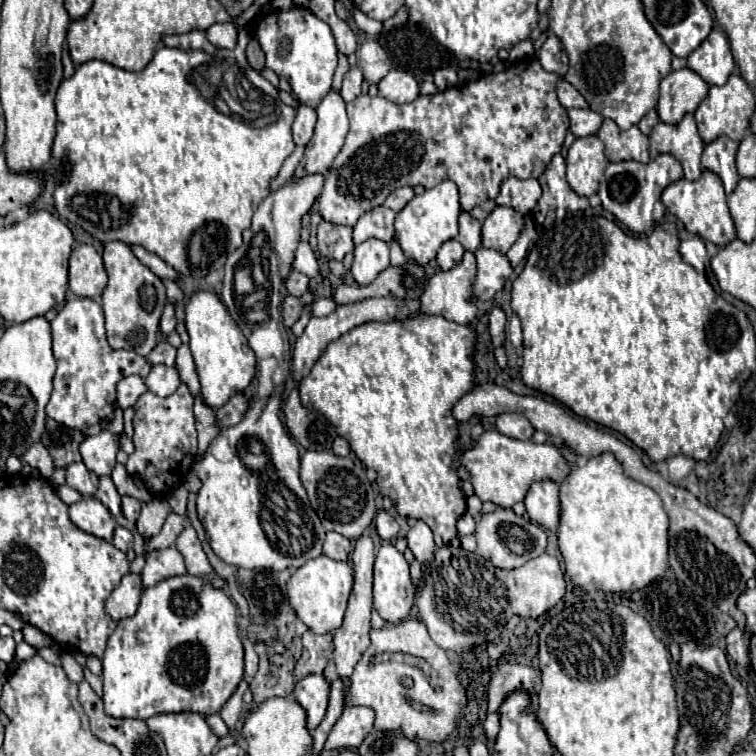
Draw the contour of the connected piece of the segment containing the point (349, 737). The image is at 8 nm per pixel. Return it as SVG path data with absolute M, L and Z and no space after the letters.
M345 706L341 718L333 726L325 750L355 750L373 730L375 712L367 706Z

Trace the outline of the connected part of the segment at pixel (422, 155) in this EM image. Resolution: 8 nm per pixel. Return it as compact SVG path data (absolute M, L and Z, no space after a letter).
M533 58L513 64L501 74L489 74L433 96L417 96L409 104L393 104L379 96L371 98L361 94L347 104L349 134L333 166L325 174L325 184L319 196L319 212L333 224L353 226L363 212L381 206L393 190L417 184L435 188L443 178L457 184L461 206L465 212L471 212L485 200L493 200L507 176L537 178L553 154L561 150L569 128L567 112L555 94L557 80L557 74L545 72Z

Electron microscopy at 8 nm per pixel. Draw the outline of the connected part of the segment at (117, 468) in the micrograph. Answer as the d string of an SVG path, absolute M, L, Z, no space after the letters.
M118 462L115 464L111 478L113 478L113 482L115 482L115 486L117 486L117 490L119 490L121 494L135 496L135 498L141 500L143 504L151 500L151 494L143 494L143 492L133 484L133 478L129 478L129 474L127 474L127 470L125 470L123 464Z

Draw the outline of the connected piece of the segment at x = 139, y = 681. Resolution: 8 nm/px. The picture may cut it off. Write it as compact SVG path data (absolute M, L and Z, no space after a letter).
M173 576L167 580L161 580L159 584L147 588L141 596L141 604L135 612L133 618L121 620L115 628L115 632L111 634L109 642L103 654L103 704L105 704L105 714L111 718L139 718L139 720L147 720L155 714L175 714L175 712L197 712L203 716L211 716L215 712L221 710L221 706L227 702L227 698L233 694L233 690L237 688L239 680L243 678L243 646L237 634L237 608L235 604L229 600L229 596L223 590L215 590L207 584L205 578L199 576Z

